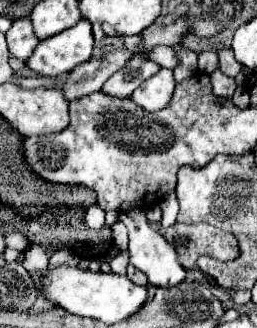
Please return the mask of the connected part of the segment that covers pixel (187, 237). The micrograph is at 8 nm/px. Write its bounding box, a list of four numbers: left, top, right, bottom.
[166,223,240,269]

